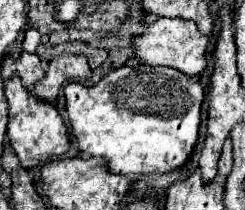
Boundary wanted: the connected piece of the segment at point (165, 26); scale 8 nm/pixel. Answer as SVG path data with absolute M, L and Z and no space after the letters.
M155 19L147 23L147 29L143 35L135 37L135 57L141 63L147 65L169 65L175 67L191 77L197 77L205 71L207 67L207 59L205 59L205 51L207 45L211 41L211 35L203 35L197 25L193 21L185 21L185 19Z

